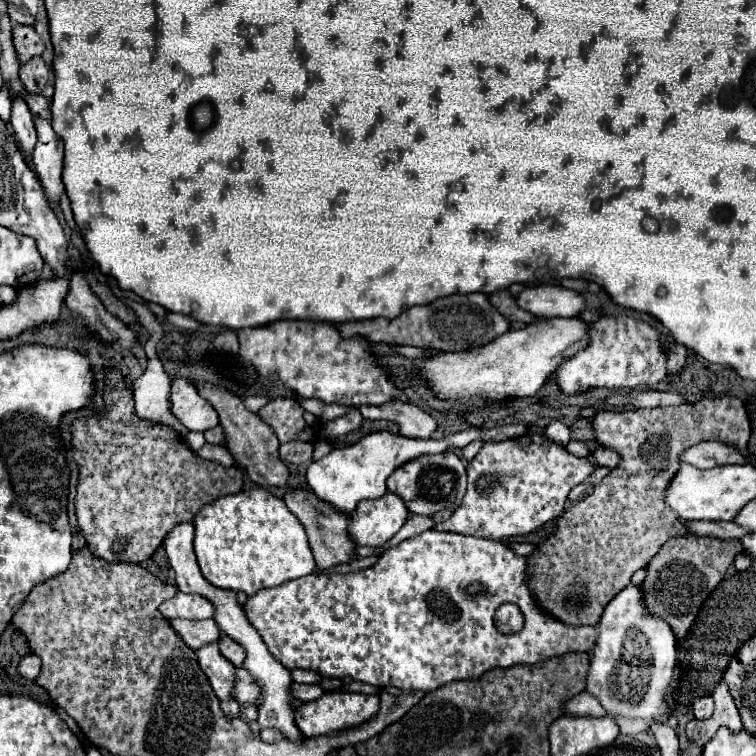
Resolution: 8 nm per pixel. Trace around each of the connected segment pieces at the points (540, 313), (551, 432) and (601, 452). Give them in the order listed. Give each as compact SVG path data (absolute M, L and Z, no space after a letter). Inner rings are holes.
M542 284L542 286L526 286L516 296L518 308L532 312L536 318L572 318L582 312L584 300L578 292L556 286L556 284Z
M552 420L552 422L546 426L544 434L546 434L550 440L554 440L556 444L562 444L562 446L566 446L566 444L570 442L570 426L564 424L562 420Z
M600 446L592 456L594 456L594 462L596 462L598 466L614 468L614 466L618 466L618 462L620 462L620 454L618 454L616 450L610 450L610 448L604 448L604 446Z

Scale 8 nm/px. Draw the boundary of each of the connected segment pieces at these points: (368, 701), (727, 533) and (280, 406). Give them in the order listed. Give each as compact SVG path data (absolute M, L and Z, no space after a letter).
M326 692L326 696L320 696L316 700L310 700L298 706L294 712L294 720L296 720L298 730L306 738L310 738L310 736L322 736L334 730L344 730L344 728L364 724L376 714L378 708L380 708L380 700L376 694L366 696L360 692Z
M684 522L684 524L688 524L688 532L692 534L714 536L722 540L730 540L730 538L740 540L740 536L750 534L748 530L744 530L744 526L738 526L736 522Z
M274 398L258 412L258 416L274 428L280 442L296 440L300 430L308 430L306 412L294 398Z

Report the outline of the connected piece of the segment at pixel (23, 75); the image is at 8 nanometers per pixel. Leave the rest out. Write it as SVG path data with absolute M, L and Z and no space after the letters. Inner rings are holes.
M36 56L28 64L20 66L20 82L24 84L26 92L42 94L46 82L48 82L48 68L40 56Z

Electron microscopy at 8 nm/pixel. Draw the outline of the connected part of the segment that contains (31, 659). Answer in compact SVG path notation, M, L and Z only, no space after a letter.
M30 654L30 656L26 656L26 658L22 658L22 662L20 662L20 666L18 666L18 670L20 670L20 674L22 676L26 676L26 678L36 678L38 676L38 672L40 672L40 658L36 658L34 654Z

